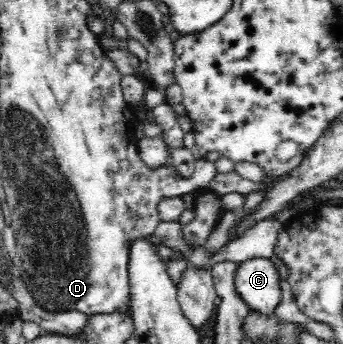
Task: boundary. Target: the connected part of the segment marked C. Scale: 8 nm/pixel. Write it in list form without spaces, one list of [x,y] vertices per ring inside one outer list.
[[[250,258],[239,263],[236,290],[252,311],[272,315],[282,298],[280,273],[271,258]]]

